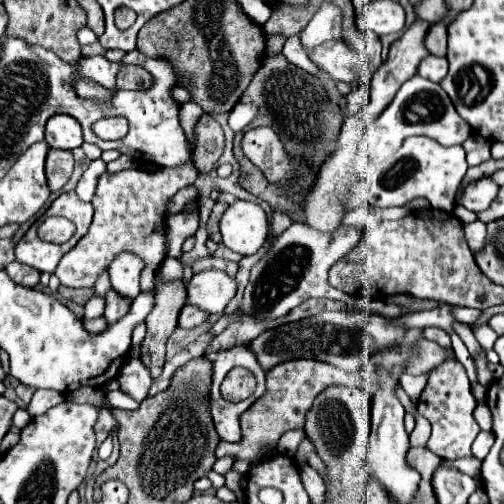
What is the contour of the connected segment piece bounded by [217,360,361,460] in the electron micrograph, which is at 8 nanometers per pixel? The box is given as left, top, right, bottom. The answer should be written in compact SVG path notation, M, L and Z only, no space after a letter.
M287 360L277 364L267 372L267 390L265 394L241 416L241 432L243 438L237 444L219 444L217 458L235 456L237 460L259 460L269 448L277 444L277 440L287 430L303 430L305 414L313 406L313 400L327 386L357 386L361 388L361 378L357 374L347 374L341 368L331 364L323 364L319 360Z

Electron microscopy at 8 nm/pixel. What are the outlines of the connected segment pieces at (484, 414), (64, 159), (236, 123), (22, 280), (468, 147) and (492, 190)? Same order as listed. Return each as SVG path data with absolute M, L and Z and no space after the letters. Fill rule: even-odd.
M479 404L473 412L473 418L477 420L481 430L491 430L491 412L489 412L487 404Z
M51 150L49 156L47 156L45 172L47 172L49 188L53 192L59 190L71 178L71 172L73 172L73 154L69 150Z
M237 103L229 113L228 124L235 132L243 130L251 120L255 118L255 106L253 104Z
M11 262L5 270L7 270L7 274L9 274L9 278L13 282L17 282L17 284L21 284L25 288L35 288L39 284L41 274L39 274L39 270L31 268L31 266L25 266L21 262Z
M471 134L471 136L463 142L463 148L465 148L465 152L467 152L467 164L469 164L469 166L477 166L477 164L481 164L481 162L485 162L485 160L491 158L491 154L489 154L491 142L485 140L485 138L479 136L479 134Z
M483 176L483 178L467 184L461 190L457 202L471 212L481 212L481 210L489 208L489 204L495 200L497 192L499 192L499 186L495 184L495 180L491 176Z

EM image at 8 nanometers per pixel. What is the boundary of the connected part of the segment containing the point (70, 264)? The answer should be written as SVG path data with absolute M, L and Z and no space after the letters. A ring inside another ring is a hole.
M191 160L177 166L177 168L161 168L157 172L147 172L147 170L137 170L137 168L135 170L123 170L117 174L105 172L99 178L99 184L97 184L97 190L95 190L95 196L91 202L95 208L95 216L93 216L93 224L91 224L89 232L77 242L75 248L71 248L61 258L61 262L55 270L61 284L69 286L69 288L91 288L95 284L97 276L111 264L111 260L119 252L129 250L129 252L135 252L145 262L145 268L141 272L141 292L151 292L151 288L155 286L153 284L155 272L161 266L161 262L165 260L165 216L163 216L163 208L169 202L169 198L175 196L177 190L191 186L197 180L197 176L199 176L199 172Z

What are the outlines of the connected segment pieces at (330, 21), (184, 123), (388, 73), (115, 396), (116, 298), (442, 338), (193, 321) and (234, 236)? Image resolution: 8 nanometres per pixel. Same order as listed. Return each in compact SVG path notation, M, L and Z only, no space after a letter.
M321 4L319 12L311 18L311 22L299 34L301 46L305 52L321 46L329 40L343 40L341 36L341 12L333 4Z
M187 102L181 106L179 110L179 120L181 120L181 128L183 132L187 134L187 140L189 140L189 146L191 146L191 152L195 148L195 124L199 122L199 118L203 116L203 108L195 102Z
M415 18L415 22L405 30L405 34L403 34L399 40L395 40L395 42L391 44L389 58L387 58L387 60L381 64L381 68L373 74L373 80L371 80L371 100L369 100L367 108L363 108L363 110L359 112L361 122L371 124L371 120L375 120L375 116L379 116L379 112L383 112L383 108L387 108L387 104L393 100L395 92L403 86L403 82L407 82L411 76L417 74L419 62L421 62L425 56L429 56L429 50L427 50L425 44L423 44L429 26L431 26L429 22L425 22L425 20L421 20L421 18Z
M115 390L115 392L109 392L107 394L107 404L111 404L111 406L125 406L127 410L137 410L139 408L139 402L135 402L129 394L125 394L123 390Z
M113 288L105 294L105 300L107 300L107 306L105 306L105 318L107 322L115 322L119 318L123 318L127 312L129 312L129 306L131 306L131 298L125 298L121 294L117 294Z
M427 328L423 334L425 334L427 340L433 340L433 342L437 342L443 348L451 348L451 340L449 340L449 334L445 330L441 330L441 328Z
M187 304L187 306L181 310L181 314L179 314L179 326L181 326L181 328L195 328L195 326L199 326L201 322L205 322L207 318L209 318L209 314L207 314L205 310Z
M235 200L221 218L223 244L243 256L255 254L263 246L267 230L267 214L255 202Z

